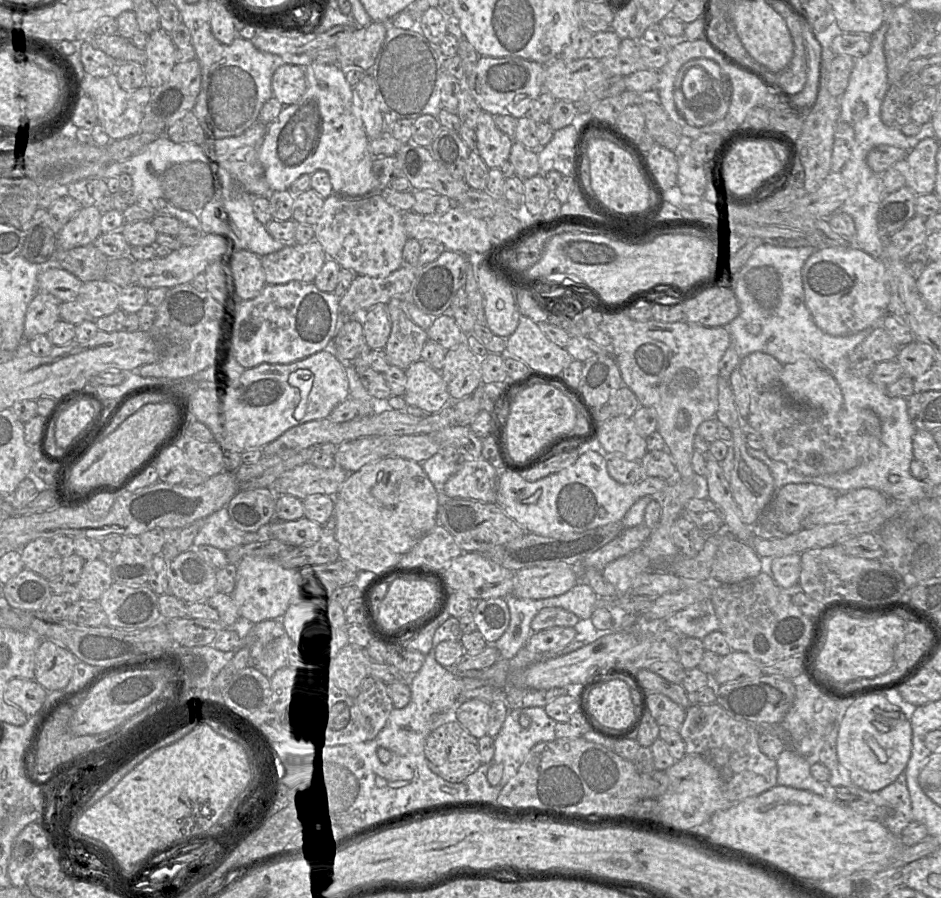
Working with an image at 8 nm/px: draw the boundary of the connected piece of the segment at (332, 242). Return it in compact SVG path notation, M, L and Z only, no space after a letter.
M334 193L324 199L322 214L313 226L315 240L322 245L328 258L341 267L356 275L384 278L405 264L403 248L409 236L402 214L377 193L361 196Z

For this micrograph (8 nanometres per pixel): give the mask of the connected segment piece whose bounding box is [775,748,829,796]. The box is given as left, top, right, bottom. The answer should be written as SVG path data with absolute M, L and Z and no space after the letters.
M787 748L775 760L778 768L778 785L824 796L829 783L820 782L812 776L810 764L804 756Z

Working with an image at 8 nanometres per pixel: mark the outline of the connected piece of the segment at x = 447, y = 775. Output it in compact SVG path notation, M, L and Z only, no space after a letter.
M456 720L429 734L425 756L430 769L452 783L462 782L482 765L478 739Z

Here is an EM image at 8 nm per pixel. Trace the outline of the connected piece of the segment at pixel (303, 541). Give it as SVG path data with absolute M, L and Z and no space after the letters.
M305 517L294 521L272 522L273 538L290 547L314 544L321 537L323 528L324 525Z

